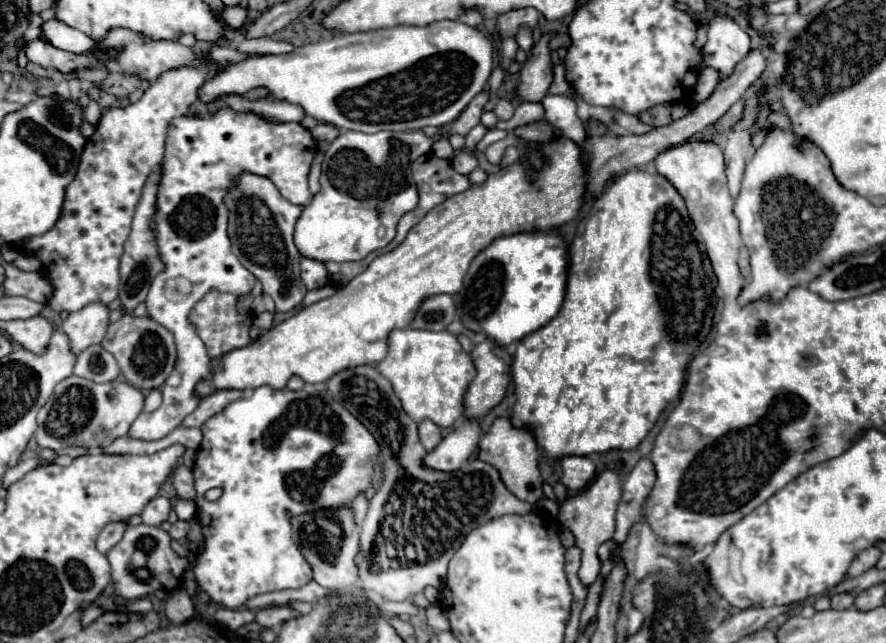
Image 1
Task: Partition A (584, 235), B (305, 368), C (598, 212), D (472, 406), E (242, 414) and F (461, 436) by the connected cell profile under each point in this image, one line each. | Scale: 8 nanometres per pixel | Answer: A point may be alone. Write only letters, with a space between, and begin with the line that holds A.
A C
B
D
E
F

